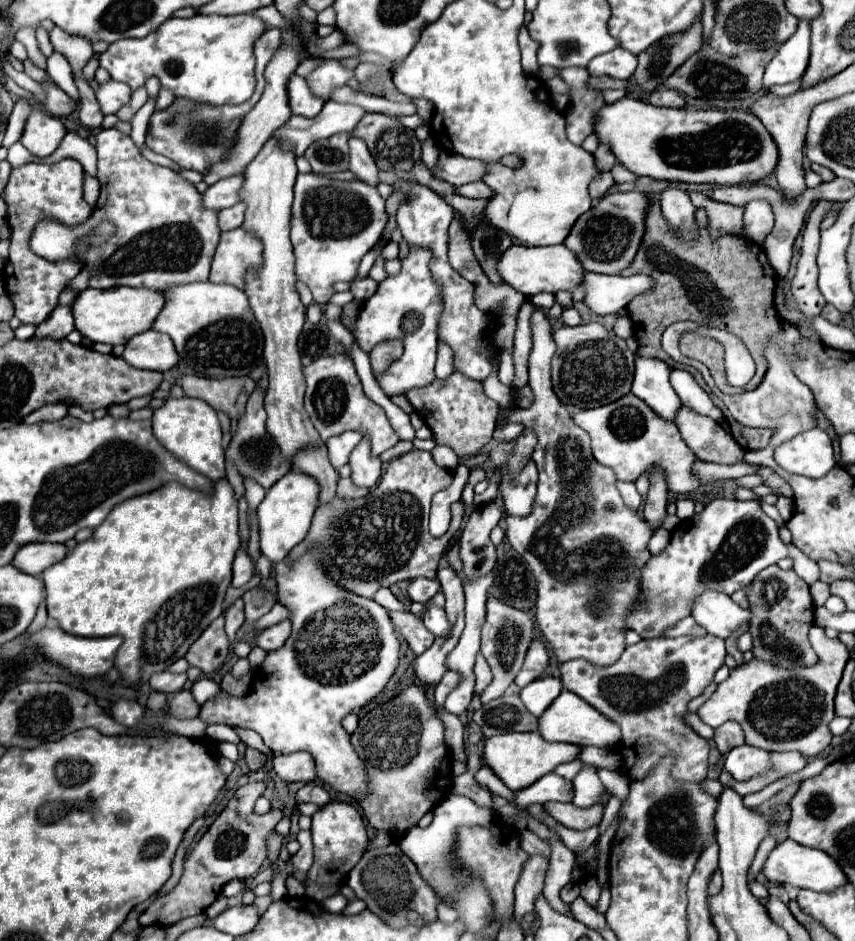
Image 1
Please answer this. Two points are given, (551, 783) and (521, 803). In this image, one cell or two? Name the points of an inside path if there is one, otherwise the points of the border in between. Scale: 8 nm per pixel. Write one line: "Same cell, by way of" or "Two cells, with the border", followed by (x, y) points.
Same cell, by way of (535, 791)

